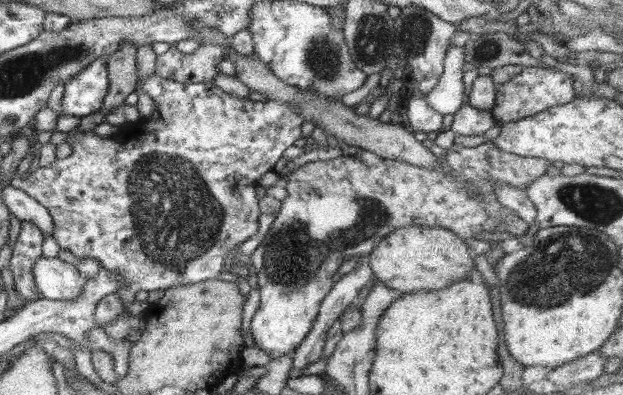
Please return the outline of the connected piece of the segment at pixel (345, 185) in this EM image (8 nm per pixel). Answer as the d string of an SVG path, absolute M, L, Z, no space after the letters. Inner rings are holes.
M492 142L482 143L478 147L454 144L445 150L441 162L440 164L449 168L449 172L418 167L404 161L388 160L370 152L359 158L342 155L331 161L306 163L296 167L289 174L284 184L287 196L282 201L280 214L263 236L260 245L251 253L261 298L250 324L250 335L253 335L258 348L269 352L272 360L292 353L311 332L322 300L335 284L332 276L342 262L350 258L367 258L381 239L398 228L412 225L426 228L442 227L464 239L474 238L480 235L481 231L504 232L518 237L526 234L529 229L528 223L496 200L492 183L501 181L510 187L525 191L525 187L531 181L546 175L552 163L536 157L506 153L494 147ZM465 180L481 190L481 197L466 190L466 185L463 184Z

